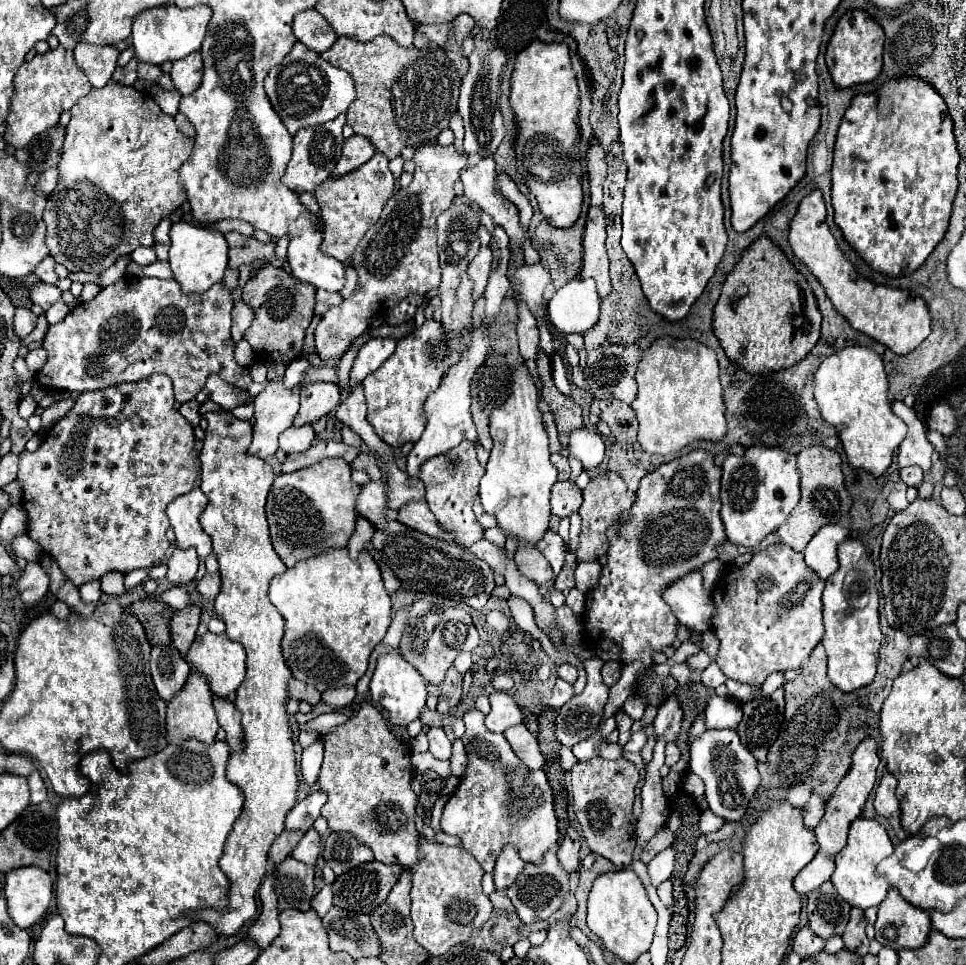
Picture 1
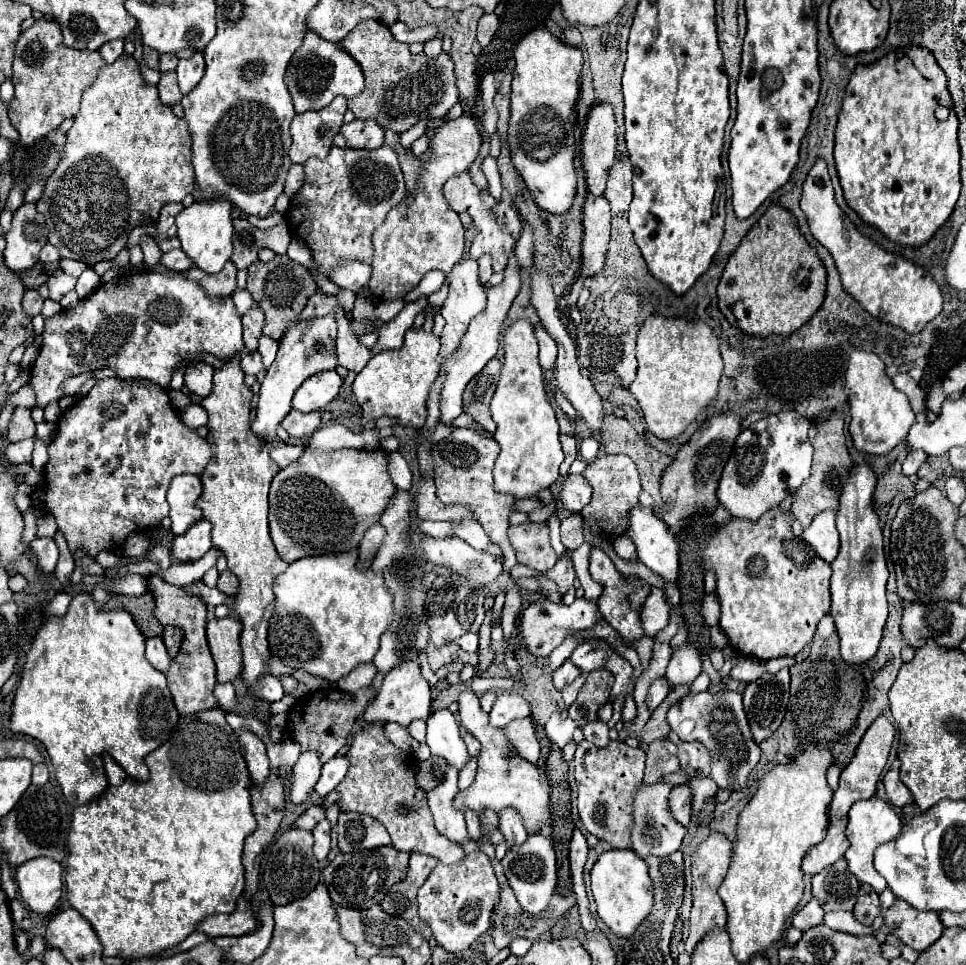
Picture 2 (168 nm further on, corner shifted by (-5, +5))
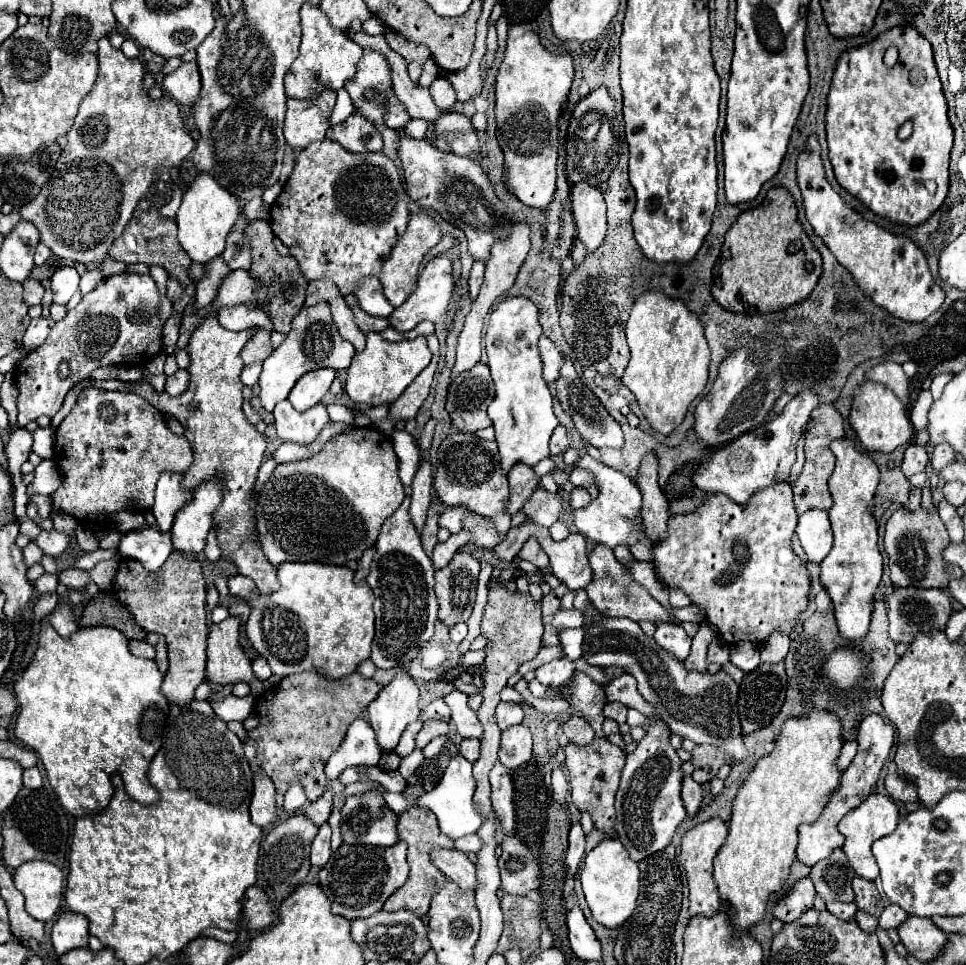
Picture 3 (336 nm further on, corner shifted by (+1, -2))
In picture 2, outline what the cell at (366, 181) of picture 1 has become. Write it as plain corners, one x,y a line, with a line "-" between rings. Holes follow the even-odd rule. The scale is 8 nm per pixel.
333,146
327,158
309,158
303,166
305,182
285,210
285,222
291,236
295,234
295,238
309,246
315,274
329,278
341,260
361,260
371,264
371,236
375,228
381,226
387,212
407,196
397,152
391,146
375,150

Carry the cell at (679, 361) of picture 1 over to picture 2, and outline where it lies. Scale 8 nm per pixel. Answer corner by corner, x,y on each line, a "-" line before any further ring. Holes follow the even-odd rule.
651,314
637,334
637,376
629,390
639,400
647,428
663,440
679,436
717,396
723,360
719,340
703,320

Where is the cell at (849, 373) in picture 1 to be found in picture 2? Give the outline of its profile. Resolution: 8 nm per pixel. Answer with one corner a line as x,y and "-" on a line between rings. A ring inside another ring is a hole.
855,350
849,356
849,366
845,372
845,392
851,406
849,432
857,450
869,454
887,454
907,438
915,414
909,406
907,394
901,394
893,386
891,378
885,374
885,364
877,354

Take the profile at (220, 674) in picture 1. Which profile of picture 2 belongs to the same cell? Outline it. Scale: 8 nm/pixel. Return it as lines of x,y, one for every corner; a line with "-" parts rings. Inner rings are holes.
213,618
207,624
207,640
217,666
217,682
233,682
241,670
241,646
239,646
241,622
237,618

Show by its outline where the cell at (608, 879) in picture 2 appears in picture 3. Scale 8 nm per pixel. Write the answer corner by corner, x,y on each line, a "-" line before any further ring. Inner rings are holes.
605,839
591,853
587,853
581,869
581,885
595,921
607,929
617,929
635,911
639,895
639,869
617,839

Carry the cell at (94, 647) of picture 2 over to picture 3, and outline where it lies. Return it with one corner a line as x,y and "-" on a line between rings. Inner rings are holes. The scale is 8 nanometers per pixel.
51,629
41,633
39,649
31,665
13,685
13,693
19,701
19,715
13,733
39,755
51,787
55,789
61,805
73,817
95,815
109,805
113,795
113,785
109,781
111,773
121,775
127,795
135,801
143,805
157,801
159,795
147,781
145,771
161,747
161,735
169,715
169,703
159,693
162,682
163,674
159,673
157,663
135,657
129,651
129,641
117,629
77,629
67,639
59,637

